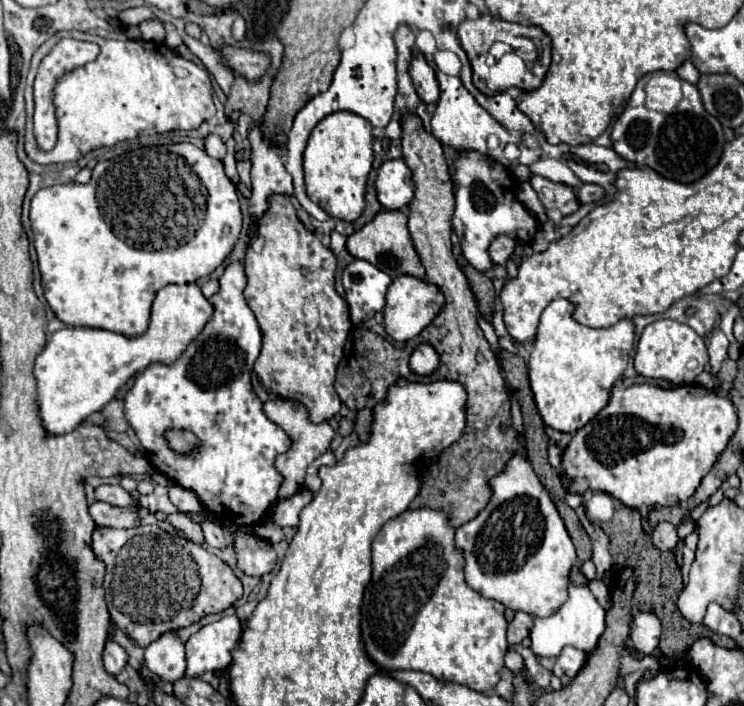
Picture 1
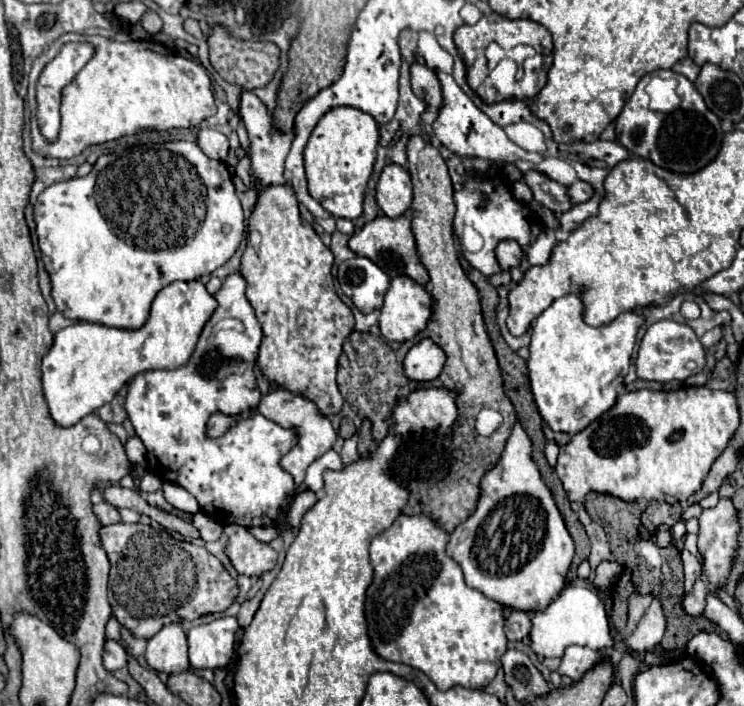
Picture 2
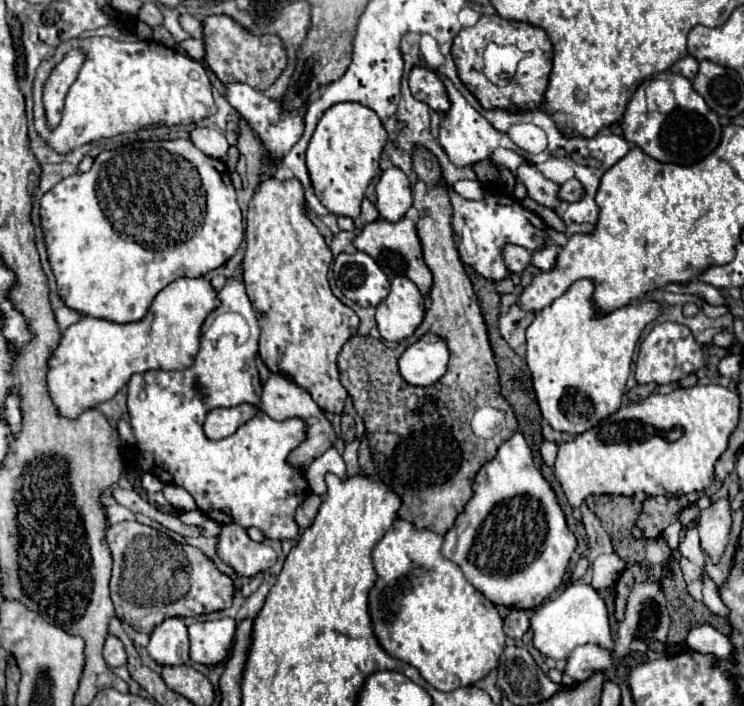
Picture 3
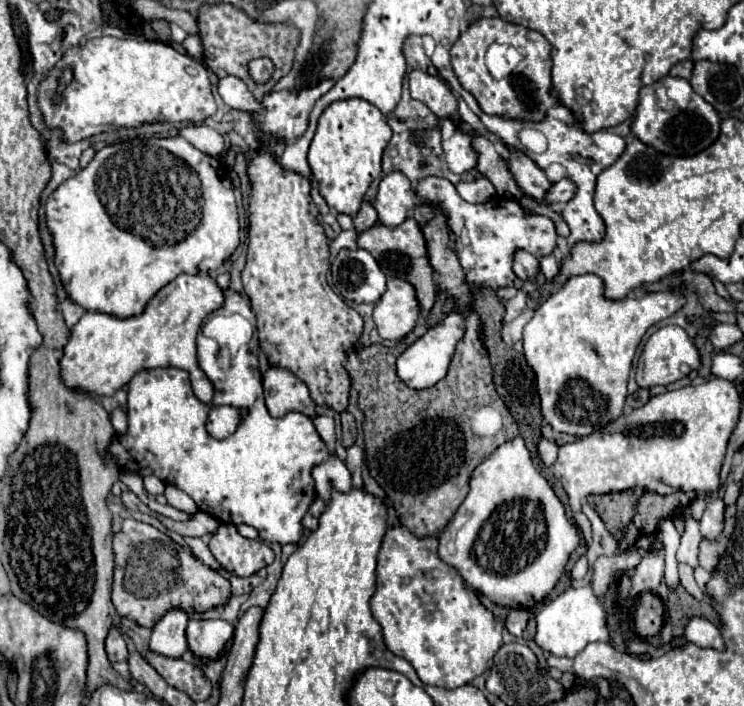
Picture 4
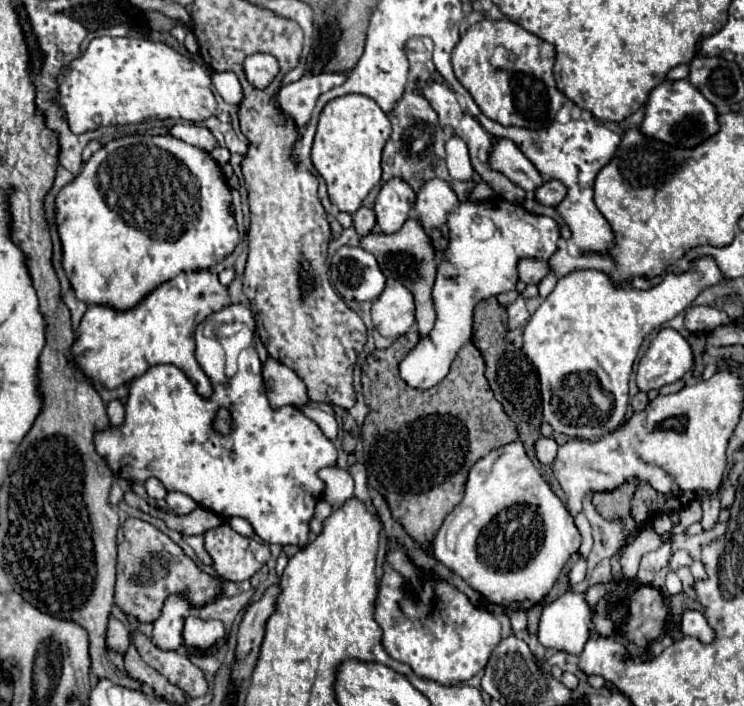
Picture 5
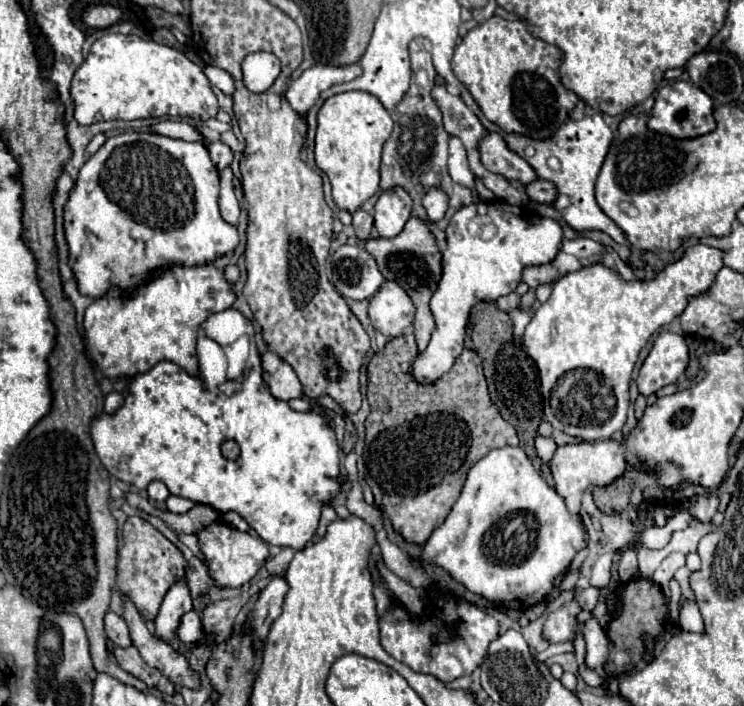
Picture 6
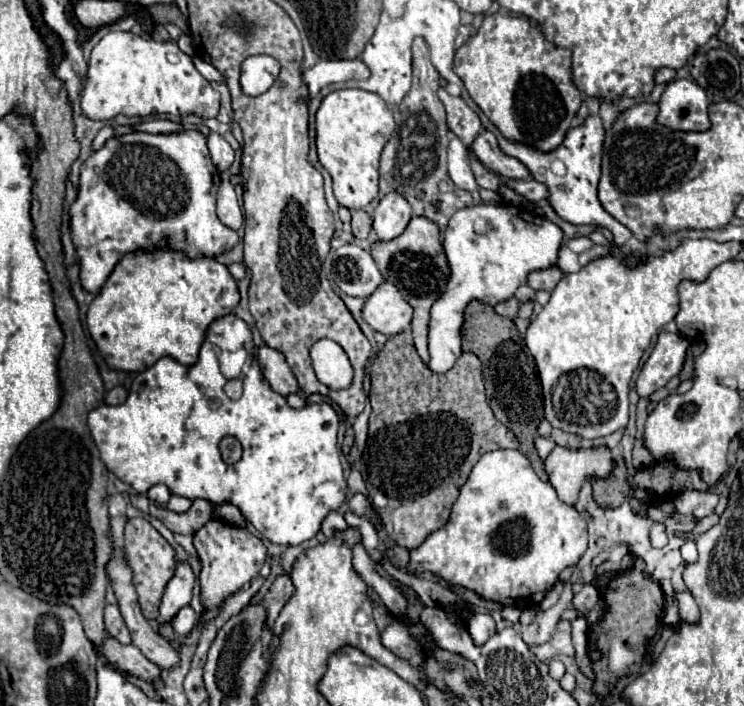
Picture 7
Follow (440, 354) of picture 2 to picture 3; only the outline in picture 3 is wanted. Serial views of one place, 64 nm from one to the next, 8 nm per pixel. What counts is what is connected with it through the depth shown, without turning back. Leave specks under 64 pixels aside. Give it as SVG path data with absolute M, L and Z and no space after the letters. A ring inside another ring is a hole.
M424 334L418 342L406 348L398 360L402 378L412 386L436 384L448 366L448 344L442 336Z

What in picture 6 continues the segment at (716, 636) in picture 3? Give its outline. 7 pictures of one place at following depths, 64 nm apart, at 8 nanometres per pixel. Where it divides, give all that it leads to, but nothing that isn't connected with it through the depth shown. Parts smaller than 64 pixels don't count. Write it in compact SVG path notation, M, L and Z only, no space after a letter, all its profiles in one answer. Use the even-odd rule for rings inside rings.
M682 600L682 610L680 610L680 626L688 632L702 632L702 616L694 600Z

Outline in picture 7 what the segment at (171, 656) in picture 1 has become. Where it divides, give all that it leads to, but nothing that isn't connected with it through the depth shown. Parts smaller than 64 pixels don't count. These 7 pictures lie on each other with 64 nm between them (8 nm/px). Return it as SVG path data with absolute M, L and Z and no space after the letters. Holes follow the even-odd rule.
M178 562L176 572L166 584L162 604L160 604L160 616L158 622L170 622L172 616L192 600L192 590L194 590L196 576L190 568L188 562Z

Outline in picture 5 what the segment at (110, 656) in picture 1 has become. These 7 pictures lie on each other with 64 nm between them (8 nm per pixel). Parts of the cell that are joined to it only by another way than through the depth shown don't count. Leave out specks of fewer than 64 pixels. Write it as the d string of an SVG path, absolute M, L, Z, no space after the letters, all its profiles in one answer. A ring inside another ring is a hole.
M114 616L108 620L106 644L110 648L114 648L116 652L120 652L120 654L124 654L126 648L130 646L130 632L128 632L128 628L118 618L114 618Z

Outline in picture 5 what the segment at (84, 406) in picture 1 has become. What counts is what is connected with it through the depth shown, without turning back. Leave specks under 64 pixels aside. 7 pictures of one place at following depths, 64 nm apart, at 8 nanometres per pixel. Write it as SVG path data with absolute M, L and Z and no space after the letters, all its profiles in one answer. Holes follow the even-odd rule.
M212 270L182 272L178 278L172 278L146 294L136 308L116 310L104 304L90 306L80 322L78 338L72 346L72 358L88 378L100 380L110 390L142 376L156 364L174 364L186 372L198 388L198 394L208 398L212 386L194 356L194 330L210 314L228 304L228 288L220 284Z

